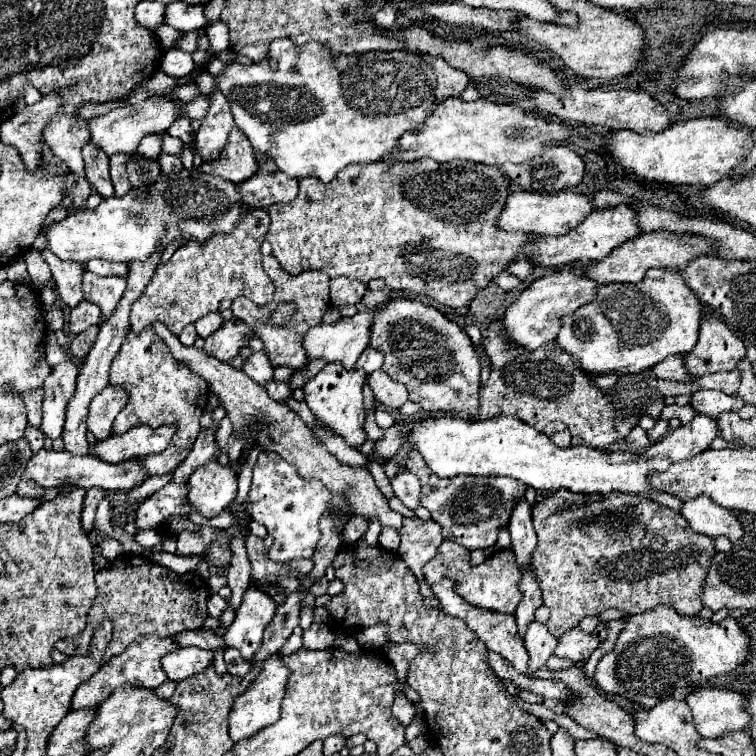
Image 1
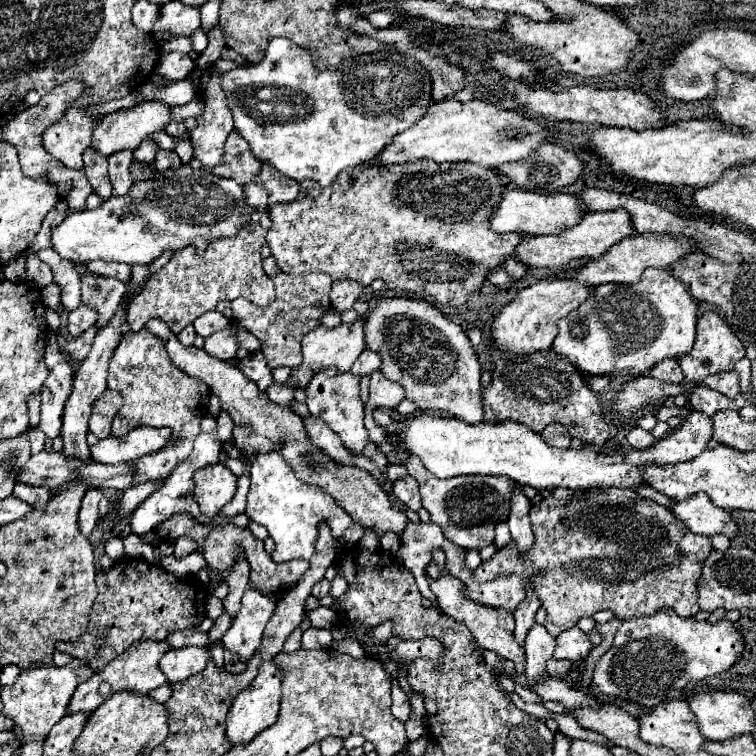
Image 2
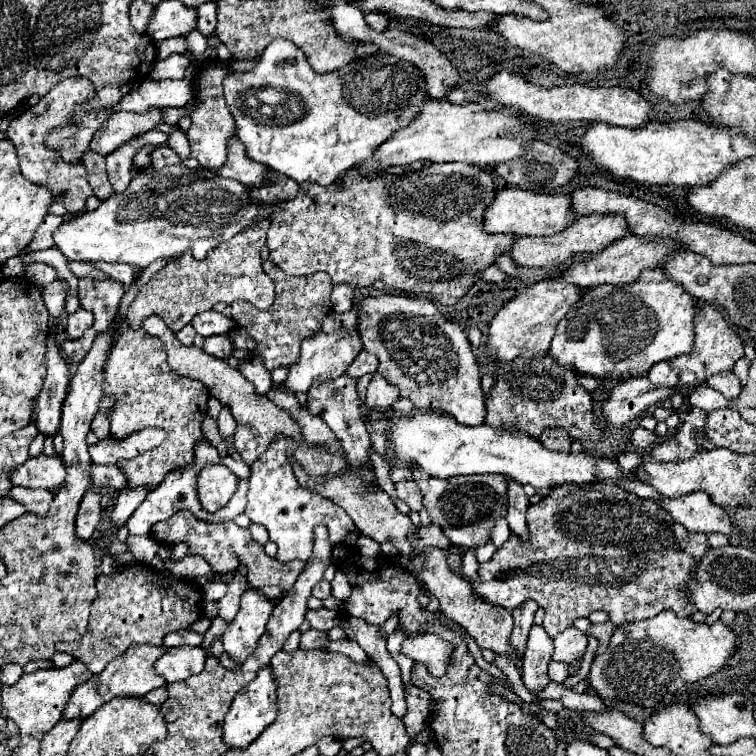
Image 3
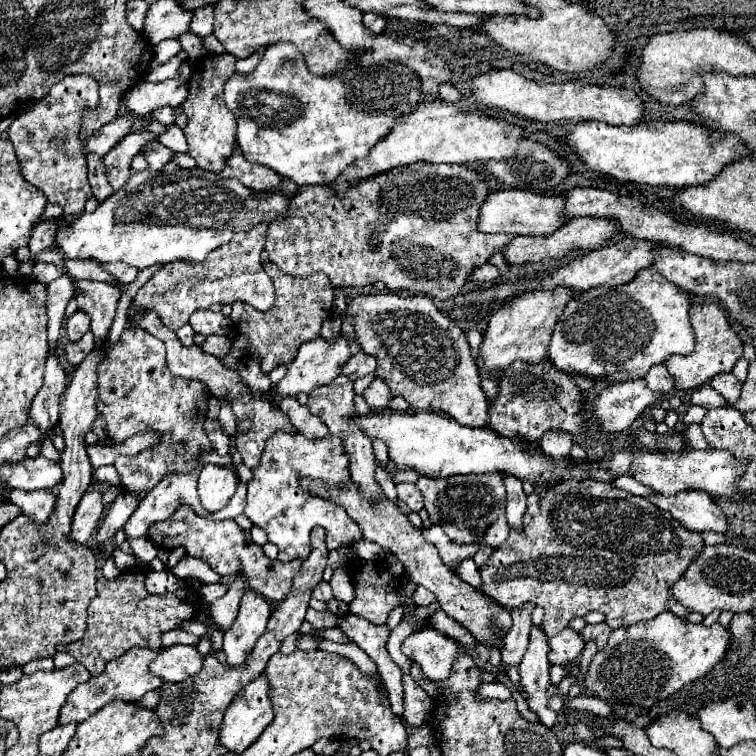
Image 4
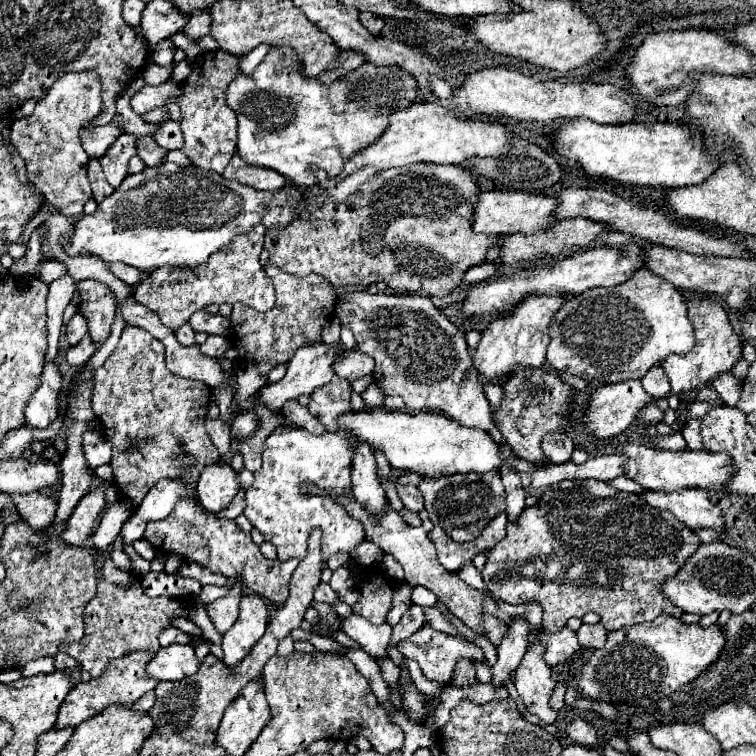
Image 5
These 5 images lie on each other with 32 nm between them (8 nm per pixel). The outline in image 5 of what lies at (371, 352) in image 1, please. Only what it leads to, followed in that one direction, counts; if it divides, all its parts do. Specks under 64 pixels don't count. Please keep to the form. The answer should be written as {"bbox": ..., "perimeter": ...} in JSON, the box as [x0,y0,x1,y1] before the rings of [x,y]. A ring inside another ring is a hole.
{"bbox":[332,350,374,382],"perimeter":[[[342,350],[340,354],[336,354],[332,370],[336,376],[340,376],[348,382],[354,382],[358,378],[372,374],[374,360],[370,356],[364,356],[358,350]]]}

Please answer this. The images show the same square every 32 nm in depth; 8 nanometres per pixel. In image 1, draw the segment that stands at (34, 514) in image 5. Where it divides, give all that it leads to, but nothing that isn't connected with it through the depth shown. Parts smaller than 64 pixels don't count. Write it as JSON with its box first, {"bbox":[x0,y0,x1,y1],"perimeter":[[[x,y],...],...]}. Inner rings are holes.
{"bbox":[16,480,44,498],"perimeter":[[[22,480],[16,488],[16,494],[22,496],[22,498],[40,498],[44,496],[44,488],[38,486],[38,484],[32,484],[32,480]]]}

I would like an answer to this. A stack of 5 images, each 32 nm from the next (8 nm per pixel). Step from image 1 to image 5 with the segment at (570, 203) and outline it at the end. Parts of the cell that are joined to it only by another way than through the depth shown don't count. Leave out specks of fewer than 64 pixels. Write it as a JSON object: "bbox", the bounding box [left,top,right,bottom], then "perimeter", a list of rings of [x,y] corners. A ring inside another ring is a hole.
{"bbox":[472,192,556,234],"perimeter":[[[480,192],[476,206],[474,206],[474,216],[472,216],[472,232],[480,234],[532,234],[532,232],[542,232],[544,228],[550,228],[556,218],[552,216],[552,210],[556,206],[556,198],[550,196],[536,196],[530,192]]]}

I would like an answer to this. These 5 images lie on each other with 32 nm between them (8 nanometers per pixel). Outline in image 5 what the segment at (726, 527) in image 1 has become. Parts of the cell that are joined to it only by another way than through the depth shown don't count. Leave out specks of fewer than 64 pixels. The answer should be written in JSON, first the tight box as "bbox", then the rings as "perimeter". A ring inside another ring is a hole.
{"bbox":[638,488,724,532],"perimeter":[[[682,488],[674,492],[644,490],[638,496],[654,508],[672,512],[688,528],[712,528],[720,532],[724,526],[720,508],[716,504],[710,504],[706,492],[702,490],[696,488]]]}

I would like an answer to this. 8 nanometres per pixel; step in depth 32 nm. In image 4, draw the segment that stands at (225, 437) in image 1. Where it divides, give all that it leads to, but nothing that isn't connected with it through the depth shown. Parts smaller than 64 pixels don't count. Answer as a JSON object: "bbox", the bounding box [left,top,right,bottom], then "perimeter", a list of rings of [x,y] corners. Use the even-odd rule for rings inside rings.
{"bbox":[218,400,236,436],"perimeter":[[[226,400],[226,402],[222,402],[222,408],[220,408],[220,416],[218,416],[218,420],[220,420],[220,424],[224,426],[224,430],[232,436],[232,428],[234,428],[236,416],[234,416],[234,412],[232,412],[232,408],[230,408],[230,402],[228,402],[228,400]]]}

